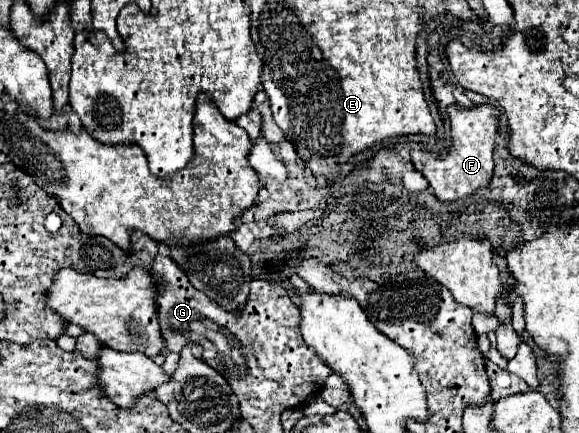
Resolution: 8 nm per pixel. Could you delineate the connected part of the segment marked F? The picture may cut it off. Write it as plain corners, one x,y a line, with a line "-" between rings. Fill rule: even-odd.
490,104
474,106
474,108
460,108
450,106
448,114
452,120
452,148
450,152
430,154
430,152
412,152
414,168
428,180
434,190
434,196
440,202
456,202
460,198
472,196
478,188
486,188
492,182
494,172
494,146
498,136
500,124
500,110

